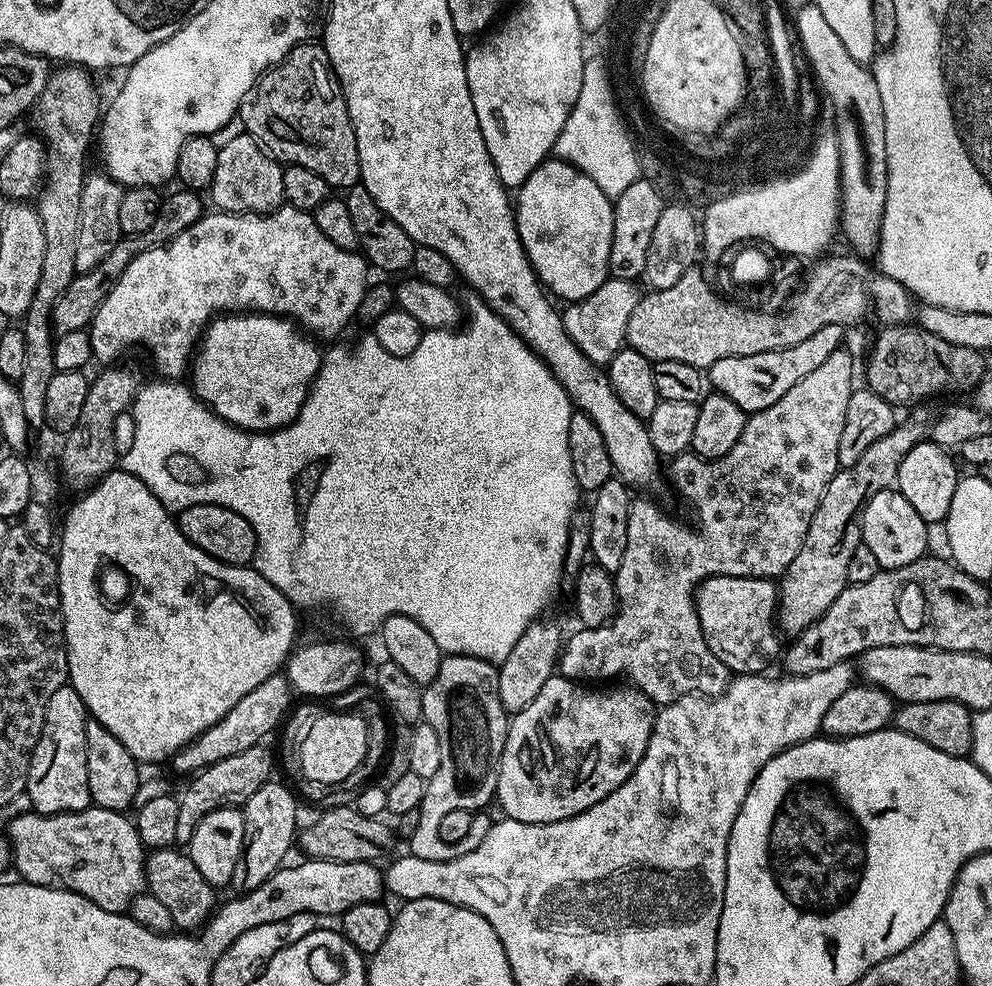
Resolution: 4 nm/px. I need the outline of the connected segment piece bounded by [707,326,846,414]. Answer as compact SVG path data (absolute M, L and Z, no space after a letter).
M822 326L806 342L798 342L798 346L786 346L786 350L770 350L762 354L746 354L746 358L718 358L712 368L707 369L711 387L721 392L730 402L738 402L738 406L746 414L766 410L766 406L774 406L797 382L802 382L806 374L818 370L834 350L845 343L844 328L838 326Z

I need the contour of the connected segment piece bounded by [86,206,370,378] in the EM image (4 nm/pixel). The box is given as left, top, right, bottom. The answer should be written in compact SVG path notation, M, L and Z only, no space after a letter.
M281 206L275 212L265 212L263 214L259 212L221 212L212 210L201 216L198 222L194 222L194 226L182 230L182 234L178 234L172 240L158 244L154 248L148 248L145 252L139 252L122 269L119 273L120 277L116 280L116 285L108 293L103 293L102 299L95 307L92 321L86 328L90 338L90 346L92 347L92 355L97 361L100 359L108 360L104 362L112 362L115 361L112 359L123 348L128 348L131 344L141 344L142 347L148 348L153 362L156 363L157 370L160 371L157 373L161 377L180 378L183 377L180 376L183 372L185 375L189 371L194 359L194 349L197 347L198 341L209 323L221 314L235 314L237 312L267 312L282 316L295 322L301 329L307 330L313 337L319 338L321 341L332 340L351 322L352 315L355 317L359 313L364 293L370 287L368 272L370 273L370 265L363 255L359 251L351 252L350 250L342 250L342 246L334 246L334 242L330 242L330 238L326 238L326 234L322 234L322 230L318 228L318 222L313 213L303 212L291 206Z

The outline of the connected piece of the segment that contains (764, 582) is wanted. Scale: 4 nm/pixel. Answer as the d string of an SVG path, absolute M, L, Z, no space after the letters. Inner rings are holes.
M712 576L708 580L703 580L700 587L696 590L696 613L700 619L700 625L702 626L702 634L706 638L706 646L710 646L710 650L714 654L714 658L718 658L718 662L722 662L726 665L729 673L732 674L760 674L765 671L764 668L768 664L768 660L772 660L781 655L782 643L776 637L778 633L778 584L775 579L765 578L762 576ZM764 644L764 656L756 656L756 651L759 650Z

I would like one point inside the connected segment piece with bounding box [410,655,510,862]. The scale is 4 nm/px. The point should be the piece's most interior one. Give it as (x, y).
(462, 700)

